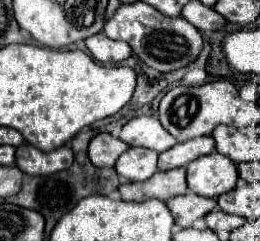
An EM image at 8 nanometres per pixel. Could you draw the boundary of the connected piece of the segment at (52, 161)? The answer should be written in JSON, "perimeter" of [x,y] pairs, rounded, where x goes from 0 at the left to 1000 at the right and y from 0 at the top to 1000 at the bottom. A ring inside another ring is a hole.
{"perimeter":[[[115,598],[62,614],[62,689],[123,730],[185,730],[254,705],[285,672],[285,631],[269,606],[238,606],[200,631],[162,631]]]}

